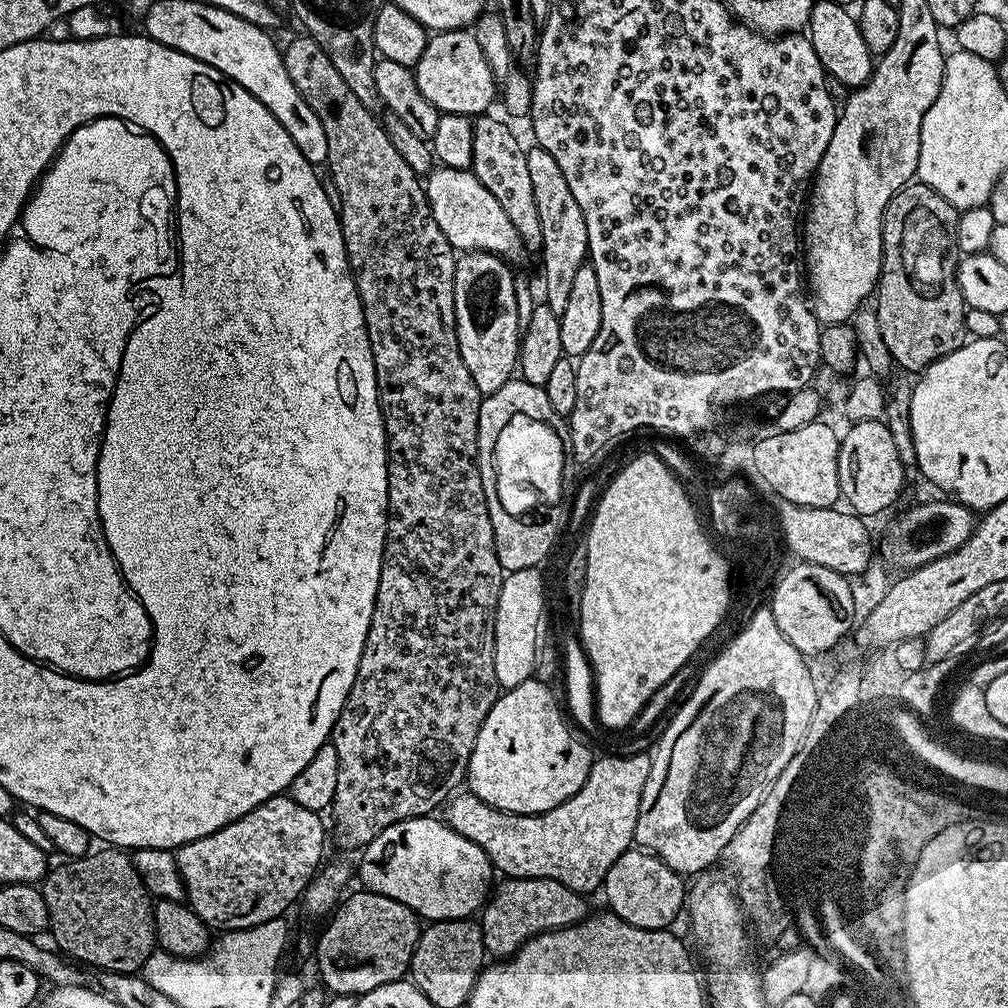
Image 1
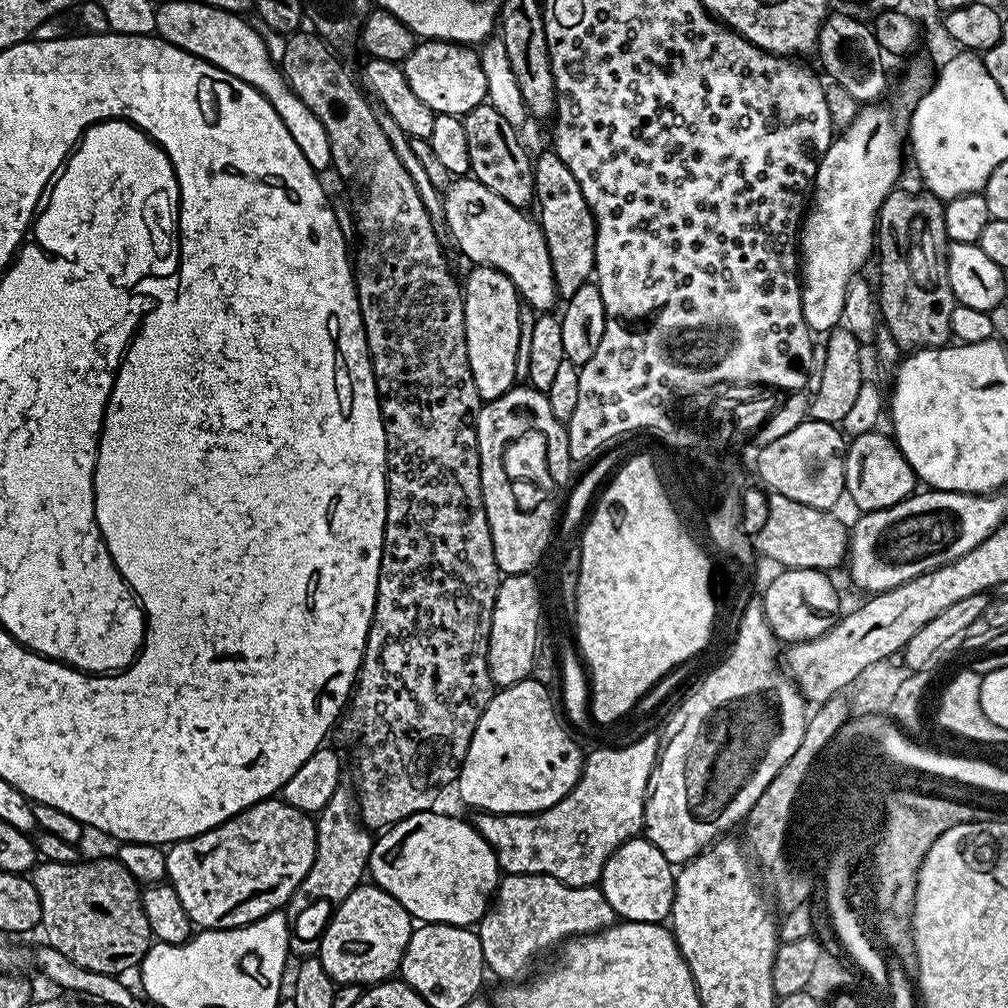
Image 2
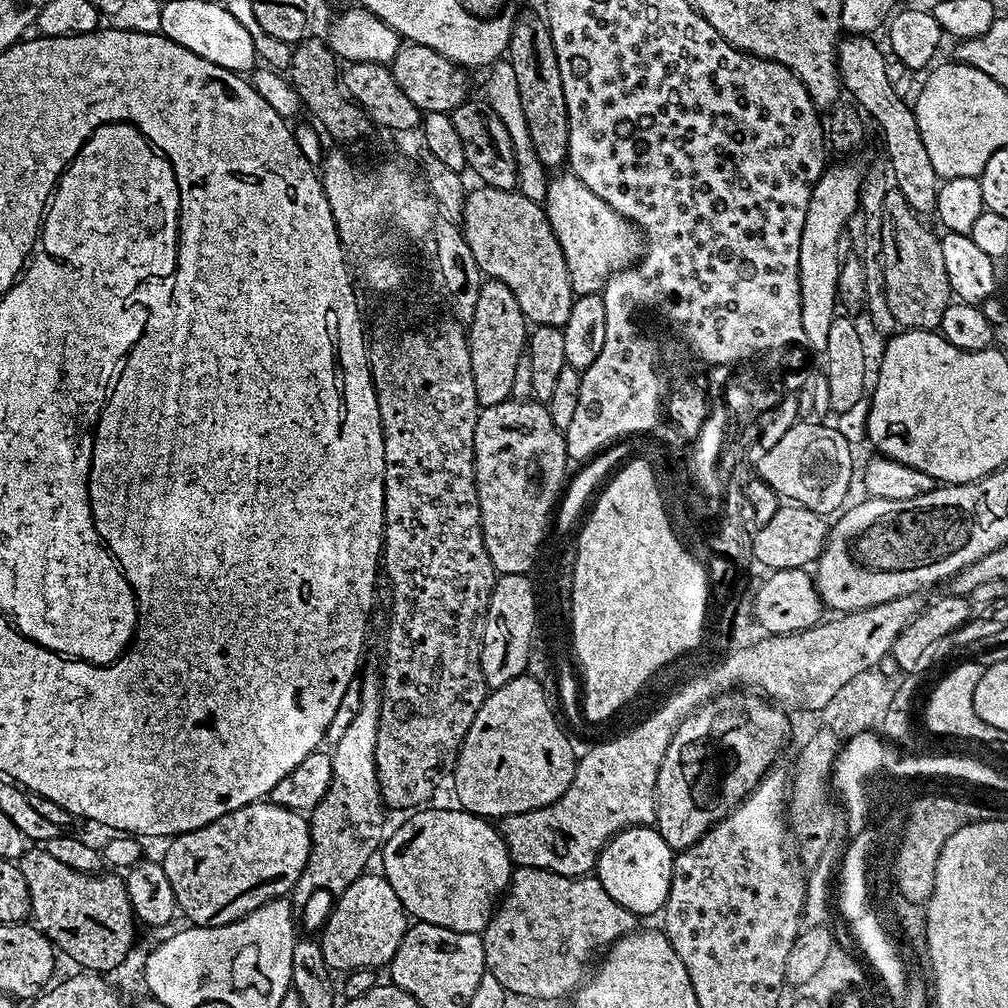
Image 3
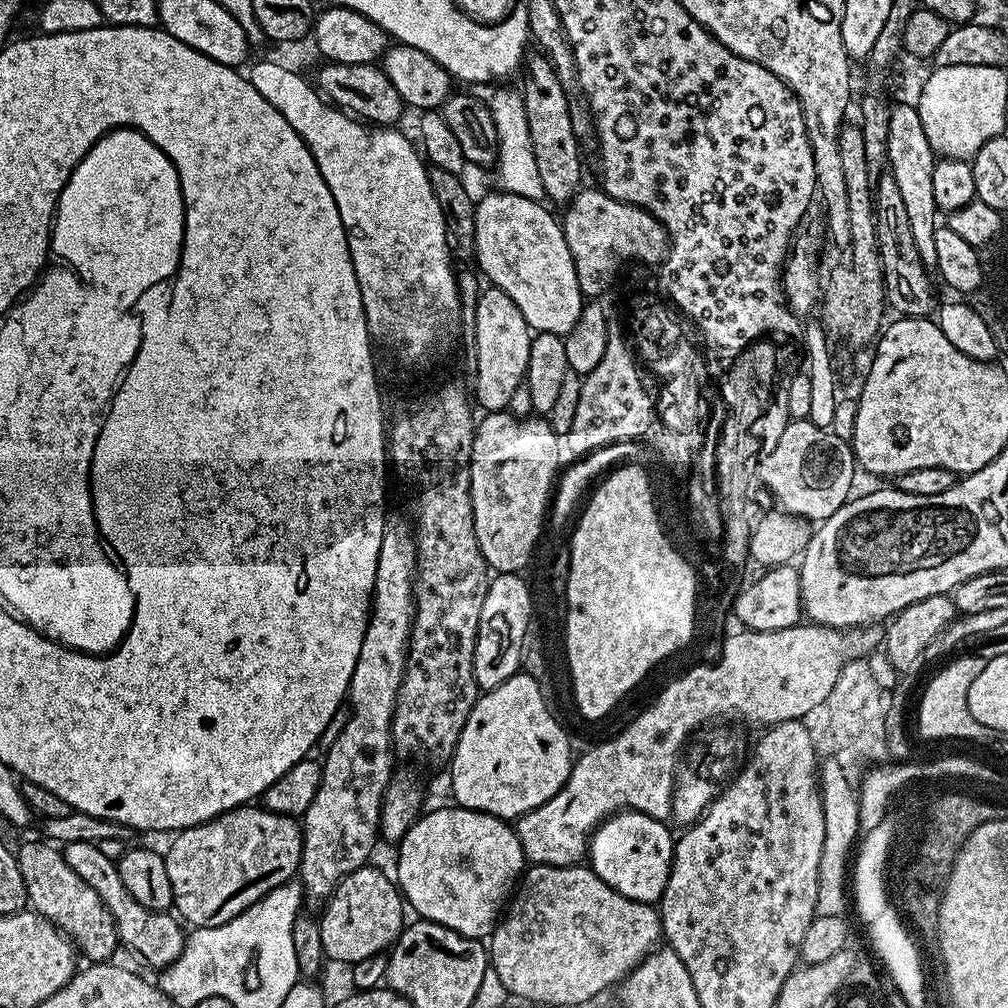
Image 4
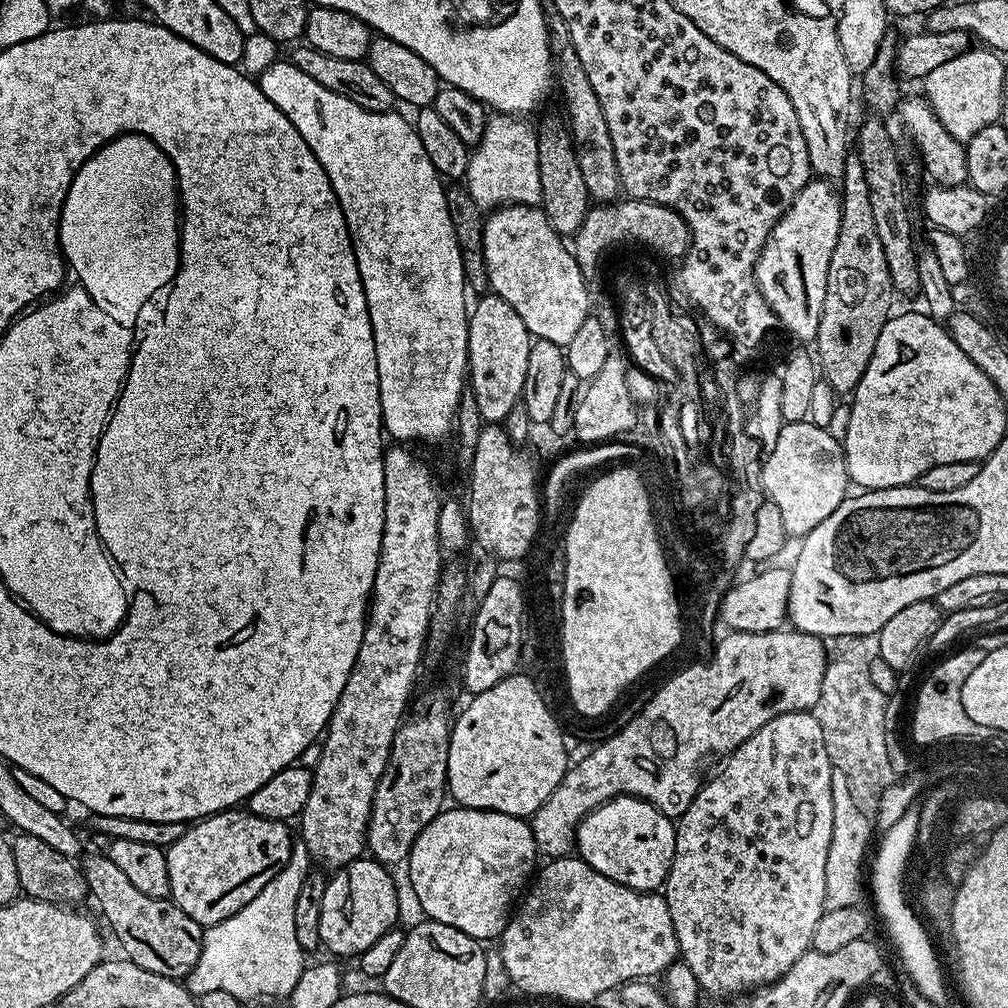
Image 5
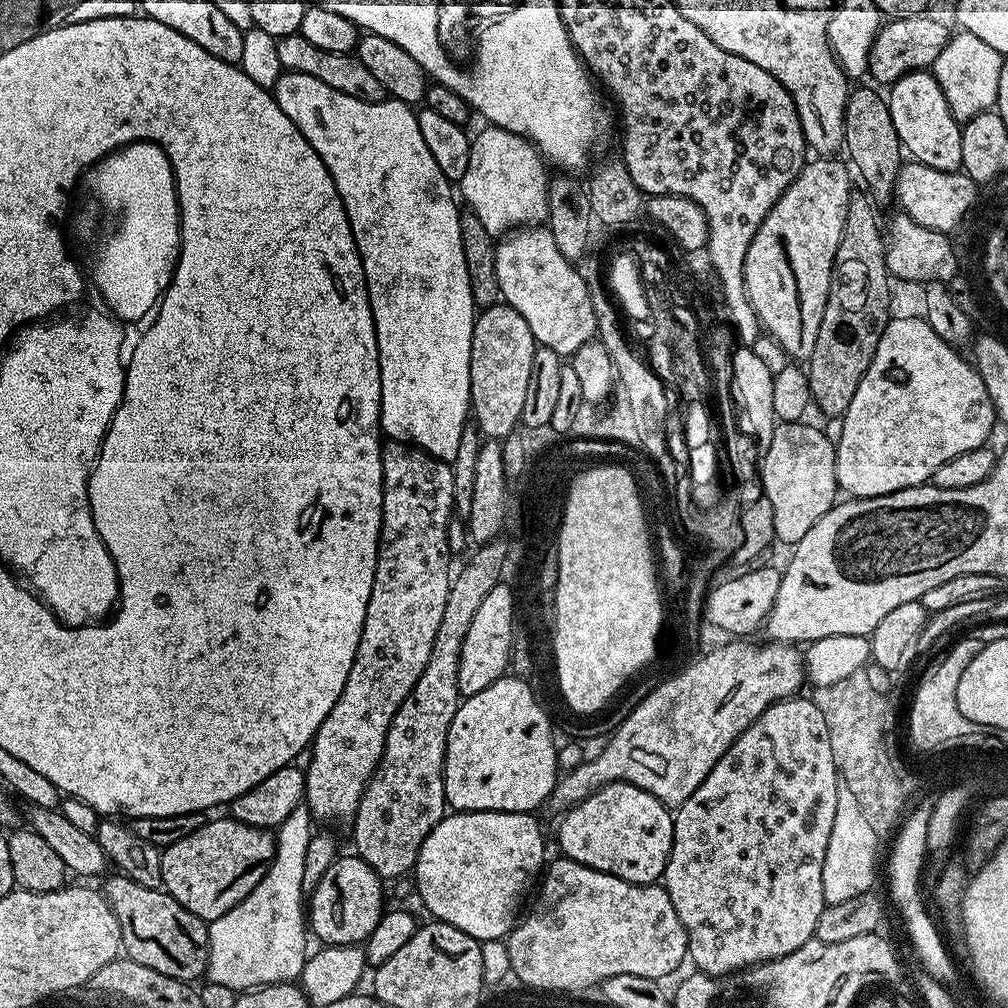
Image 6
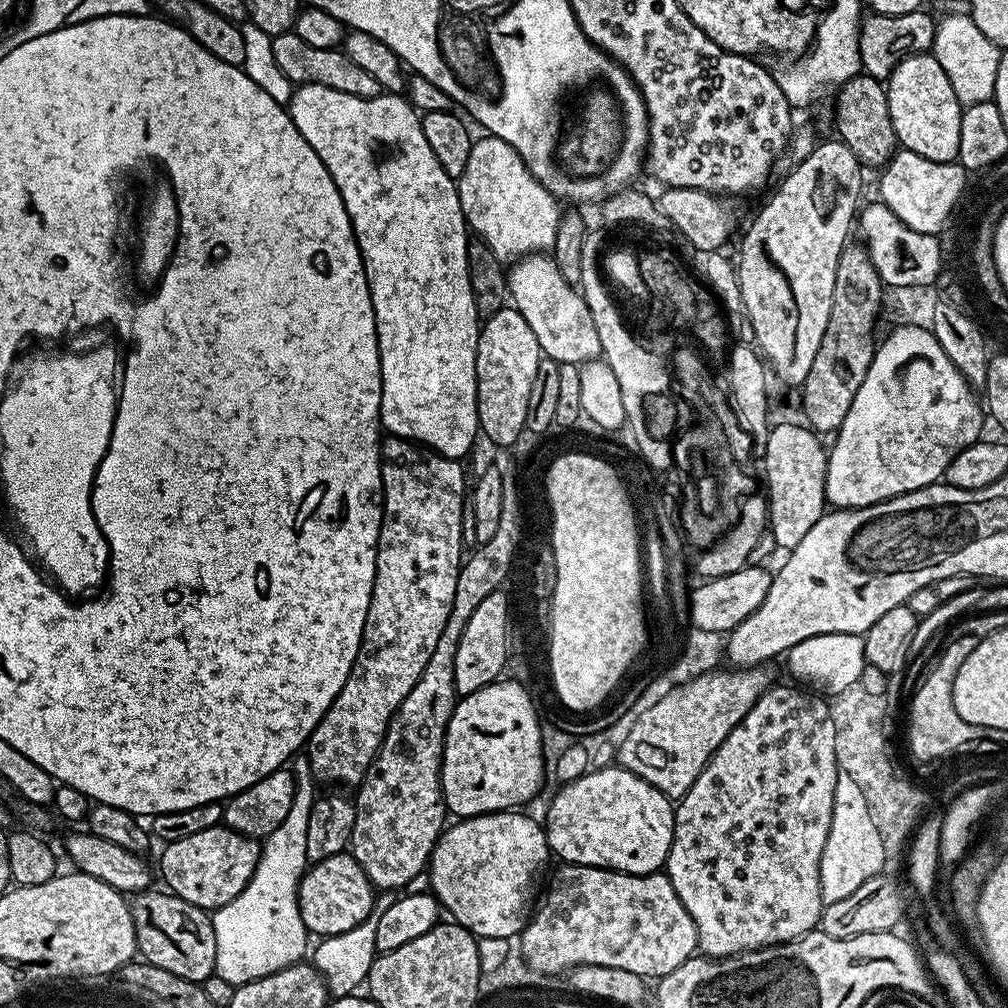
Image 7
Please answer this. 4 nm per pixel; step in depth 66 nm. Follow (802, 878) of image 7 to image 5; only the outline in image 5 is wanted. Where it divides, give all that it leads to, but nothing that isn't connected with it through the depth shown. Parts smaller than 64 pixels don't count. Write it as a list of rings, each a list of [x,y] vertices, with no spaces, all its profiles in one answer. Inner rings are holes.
[[[811,711],[787,712],[778,714],[762,726],[740,748],[728,753],[723,761],[724,769],[705,783],[692,799],[692,805],[675,821],[676,849],[668,876],[664,879],[662,895],[670,910],[670,922],[674,926],[674,934],[680,947],[679,959],[690,966],[690,974],[699,982],[701,989],[712,996],[736,996],[739,992],[751,993],[765,984],[773,984],[802,954],[812,947],[814,926],[818,926],[818,918],[824,913],[824,898],[826,896],[826,858],[830,848],[831,830],[833,827],[834,804],[831,801],[832,764],[826,754],[826,742],[822,734],[822,726],[818,726],[818,718]]]

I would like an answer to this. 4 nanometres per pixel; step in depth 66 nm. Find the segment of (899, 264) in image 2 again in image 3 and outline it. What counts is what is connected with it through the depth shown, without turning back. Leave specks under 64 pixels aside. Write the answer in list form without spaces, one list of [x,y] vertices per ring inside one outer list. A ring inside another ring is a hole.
[[[889,190],[882,204],[882,252],[885,255],[885,296],[901,329],[939,329],[942,314],[953,303],[952,287],[942,262],[940,236],[932,233],[897,190]]]

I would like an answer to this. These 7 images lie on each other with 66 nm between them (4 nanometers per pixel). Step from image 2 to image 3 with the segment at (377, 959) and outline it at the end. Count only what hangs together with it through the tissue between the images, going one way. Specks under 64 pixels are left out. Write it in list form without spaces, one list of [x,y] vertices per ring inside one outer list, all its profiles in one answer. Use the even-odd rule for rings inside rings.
[[[365,874],[350,885],[344,892],[339,893],[336,905],[332,913],[323,921],[324,936],[319,937],[322,946],[322,954],[326,954],[326,962],[329,968],[340,974],[347,974],[359,968],[380,970],[380,967],[391,965],[394,954],[404,937],[404,931],[410,926],[410,917],[405,912],[398,894],[394,894],[394,886],[385,880],[383,875]]]

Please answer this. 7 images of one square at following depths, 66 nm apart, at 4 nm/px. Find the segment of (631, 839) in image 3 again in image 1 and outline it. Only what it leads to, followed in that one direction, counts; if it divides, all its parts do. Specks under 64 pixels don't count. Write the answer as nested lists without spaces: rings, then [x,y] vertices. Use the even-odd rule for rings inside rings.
[[[629,850],[610,866],[602,885],[612,915],[633,924],[636,928],[664,930],[686,904],[686,884],[679,872],[666,866],[650,852]]]

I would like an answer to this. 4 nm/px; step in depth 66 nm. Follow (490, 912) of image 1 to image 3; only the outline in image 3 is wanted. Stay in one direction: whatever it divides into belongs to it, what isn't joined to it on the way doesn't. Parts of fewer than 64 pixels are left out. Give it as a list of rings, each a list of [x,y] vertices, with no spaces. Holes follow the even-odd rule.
[[[516,868],[512,881],[508,883],[498,907],[482,933],[484,966],[487,972],[494,974],[494,978],[498,978],[498,982],[502,982],[504,991],[513,997],[556,1000],[567,992],[568,995],[575,993],[584,983],[586,973],[593,963],[592,955],[599,948],[604,950],[615,944],[633,931],[637,924],[637,916],[618,906],[618,902],[614,902],[614,898],[610,898],[610,894],[602,890],[602,882],[595,875],[563,876],[541,868]]]

